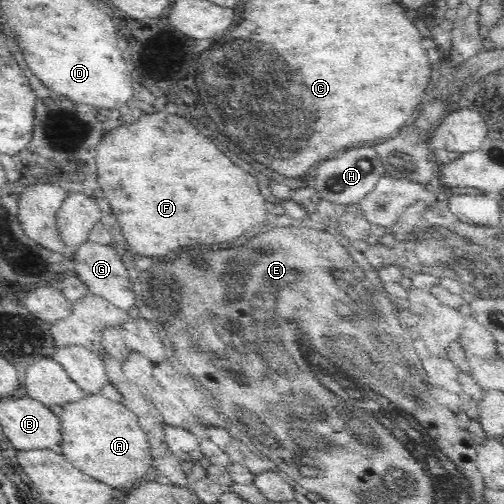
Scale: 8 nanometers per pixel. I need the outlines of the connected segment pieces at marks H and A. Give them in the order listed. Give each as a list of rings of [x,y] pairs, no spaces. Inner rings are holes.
[[[352,148],[346,150],[340,158],[328,159],[314,169],[316,176],[311,181],[316,182],[316,190],[322,199],[336,204],[358,203],[366,194],[370,194],[381,176],[386,175],[386,167],[372,148]]]
[[[100,394],[82,396],[78,402],[64,404],[62,420],[62,454],[70,460],[78,470],[88,476],[120,488],[131,487],[131,483],[142,482],[144,476],[152,468],[150,446],[146,434],[138,424],[138,416],[128,412],[120,402],[112,402]],[[142,478],[142,480],[140,480]]]

